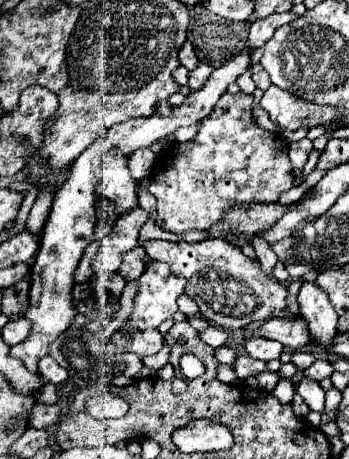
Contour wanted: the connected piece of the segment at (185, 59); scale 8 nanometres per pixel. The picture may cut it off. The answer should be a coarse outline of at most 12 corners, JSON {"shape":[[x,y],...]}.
{"shape":[[190,41],[178,53],[180,63],[186,69],[194,69],[200,61]]}

